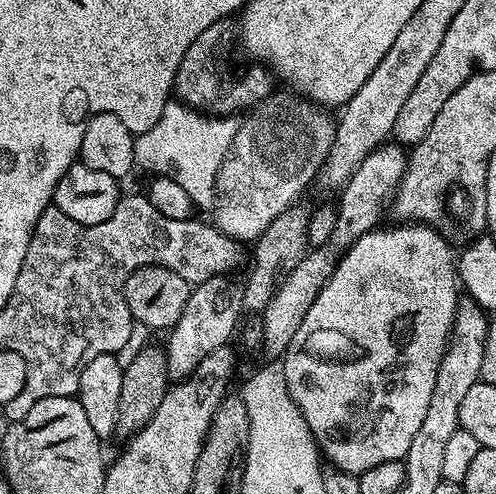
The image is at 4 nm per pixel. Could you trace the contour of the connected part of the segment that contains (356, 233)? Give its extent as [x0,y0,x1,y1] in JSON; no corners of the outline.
[315,142,407,268]

